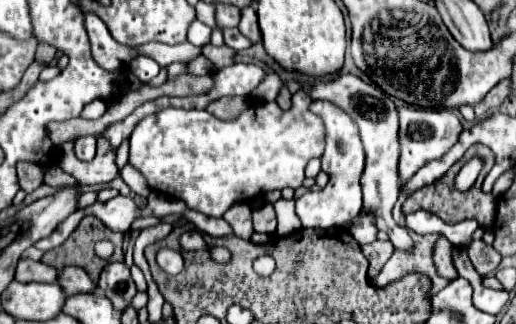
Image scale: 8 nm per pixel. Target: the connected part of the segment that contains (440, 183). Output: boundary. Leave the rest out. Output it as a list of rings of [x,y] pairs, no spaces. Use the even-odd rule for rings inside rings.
[[[482,144],[472,146],[472,148],[448,170],[446,176],[442,176],[442,178],[436,180],[434,184],[428,184],[428,186],[416,190],[412,196],[408,196],[406,202],[402,204],[402,212],[404,212],[404,214],[410,214],[410,212],[416,212],[416,210],[428,210],[428,212],[432,212],[432,214],[436,214],[436,216],[452,216],[452,224],[454,224],[454,222],[460,222],[460,220],[464,220],[464,218],[476,218],[480,226],[490,228],[492,222],[494,222],[494,216],[496,216],[496,198],[494,198],[492,194],[484,194],[480,186],[482,186],[482,180],[484,180],[484,176],[490,172],[492,166],[494,166],[494,154],[492,154],[492,150],[488,150],[488,148],[482,146]],[[474,156],[482,158],[482,162],[484,162],[482,172],[480,172],[476,184],[474,184],[468,192],[458,192],[458,190],[454,190],[454,176],[458,174],[458,170],[462,168],[462,164],[466,164],[466,162],[472,160]]]

